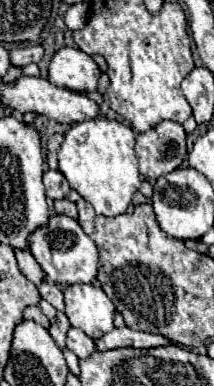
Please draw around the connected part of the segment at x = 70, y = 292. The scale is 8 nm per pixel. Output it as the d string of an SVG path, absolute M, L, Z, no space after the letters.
M72 284L64 290L66 316L74 328L84 330L92 340L114 328L116 308L100 284Z

